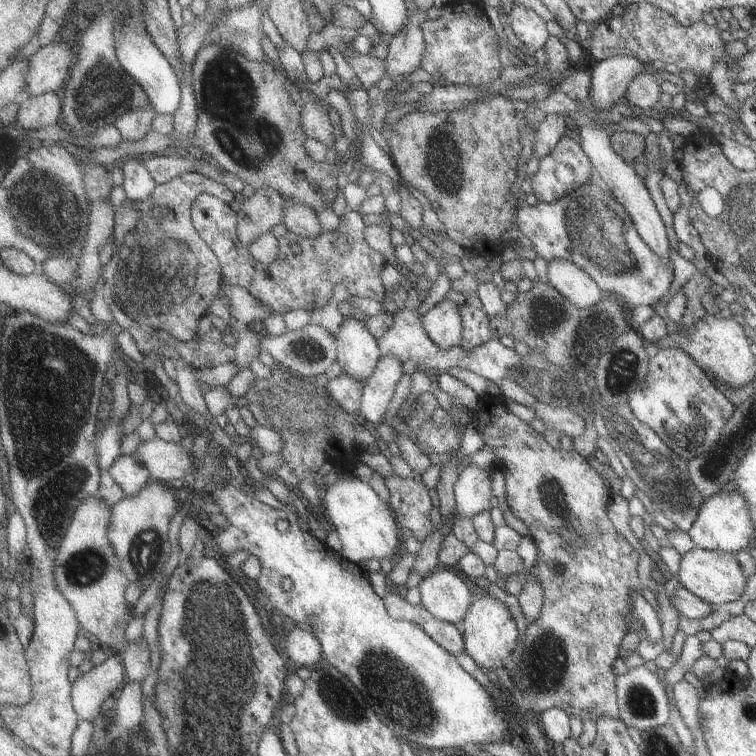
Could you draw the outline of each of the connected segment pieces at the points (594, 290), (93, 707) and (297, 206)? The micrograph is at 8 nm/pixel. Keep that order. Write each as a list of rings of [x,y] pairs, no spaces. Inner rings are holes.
[[[552,260],[547,266],[548,284],[553,286],[572,306],[578,310],[600,302],[604,292],[576,264],[568,260]]]
[[[110,653],[107,660],[94,665],[89,672],[76,678],[72,683],[72,704],[81,722],[94,722],[104,715],[104,702],[128,681],[121,656]]]
[[[292,200],[287,204],[284,223],[288,230],[308,238],[318,238],[320,234],[324,234],[325,228],[320,224],[318,214],[311,206]]]

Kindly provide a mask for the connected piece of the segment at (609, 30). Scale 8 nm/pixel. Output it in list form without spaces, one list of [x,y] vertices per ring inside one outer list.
[[[629,3],[623,10],[622,16],[610,16],[591,27],[588,41],[585,44],[594,60],[600,61],[607,58],[624,55],[637,58],[640,62],[648,64],[654,60],[676,64],[680,70],[694,70],[702,73],[700,84],[710,84],[710,73],[715,68],[715,63],[722,58],[730,72],[729,80],[734,84],[735,78],[732,71],[736,71],[737,60],[726,52],[726,44],[720,36],[721,30],[715,25],[708,25],[702,19],[693,25],[680,24],[671,14],[648,3]]]

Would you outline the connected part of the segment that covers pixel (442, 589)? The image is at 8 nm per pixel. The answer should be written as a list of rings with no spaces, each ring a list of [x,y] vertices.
[[[439,568],[418,587],[422,602],[436,618],[460,624],[472,604],[473,595],[464,578],[446,568]]]

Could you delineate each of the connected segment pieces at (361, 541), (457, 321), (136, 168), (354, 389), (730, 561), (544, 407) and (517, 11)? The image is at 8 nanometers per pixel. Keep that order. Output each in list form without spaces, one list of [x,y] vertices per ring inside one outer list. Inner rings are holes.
[[[340,476],[334,484],[329,484],[323,503],[334,527],[343,542],[342,554],[352,562],[366,563],[372,558],[384,559],[398,556],[402,546],[400,528],[391,506],[382,500],[367,479]]]
[[[445,297],[424,317],[424,326],[430,338],[442,350],[452,350],[464,340],[464,316],[461,316],[458,303]]]
[[[132,157],[122,167],[125,174],[124,190],[126,190],[128,198],[134,200],[134,202],[144,202],[144,200],[152,198],[152,194],[156,192],[159,185],[154,174],[150,174],[150,170],[146,168],[144,161]]]
[[[341,374],[329,381],[328,392],[346,412],[357,415],[362,406],[366,385],[364,380]]]
[[[695,546],[681,555],[676,565],[678,565],[678,572],[674,575],[678,576],[680,584],[688,592],[692,592],[694,596],[698,596],[700,600],[712,606],[734,602],[744,594],[748,578],[744,576],[742,566],[736,560],[734,553],[704,550]]]
[[[536,400],[531,410],[535,418],[540,420],[547,429],[558,430],[572,440],[587,432],[587,422],[572,407],[550,406],[546,402]]]
[[[514,5],[510,10],[508,22],[516,38],[536,51],[543,48],[550,36],[546,28],[547,21],[525,6]]]

